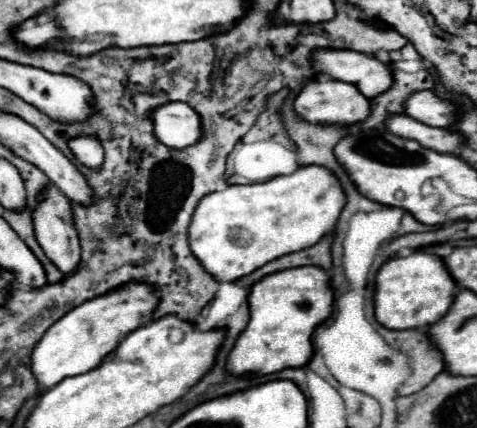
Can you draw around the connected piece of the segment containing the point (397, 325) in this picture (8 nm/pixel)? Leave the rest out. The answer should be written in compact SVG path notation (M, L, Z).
M413 251L407 257L393 257L375 275L375 319L387 329L415 329L437 323L453 303L455 281L441 257Z

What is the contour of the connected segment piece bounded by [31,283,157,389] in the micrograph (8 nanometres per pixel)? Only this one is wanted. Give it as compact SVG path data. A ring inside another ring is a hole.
M129 283L113 293L85 301L51 325L43 339L39 339L31 353L31 373L43 389L51 389L65 377L75 377L83 371L95 369L127 333L151 323L155 307L155 291L145 283Z

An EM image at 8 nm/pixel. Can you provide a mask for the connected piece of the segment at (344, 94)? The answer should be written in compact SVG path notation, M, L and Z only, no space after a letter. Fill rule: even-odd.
M313 77L297 93L293 101L293 109L303 121L313 125L353 125L369 115L369 99L363 97L357 91L357 87L351 87L351 83L339 83L327 77L323 79Z

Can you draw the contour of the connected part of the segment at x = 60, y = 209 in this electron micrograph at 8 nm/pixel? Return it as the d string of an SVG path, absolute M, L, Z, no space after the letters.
M49 185L41 195L39 195L39 205L33 211L33 223L35 223L35 235L45 251L45 255L53 261L53 265L67 277L75 273L75 267L79 267L81 251L79 251L79 237L77 229L73 223L73 213L71 213L71 203L69 199L55 187Z

